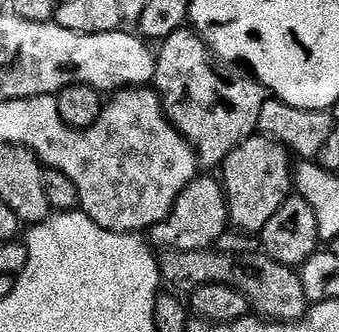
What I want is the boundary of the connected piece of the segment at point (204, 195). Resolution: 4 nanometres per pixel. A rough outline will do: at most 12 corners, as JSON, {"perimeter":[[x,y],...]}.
{"perimeter":[[219,178],[190,181],[150,228],[161,252],[207,251],[229,230]]}

